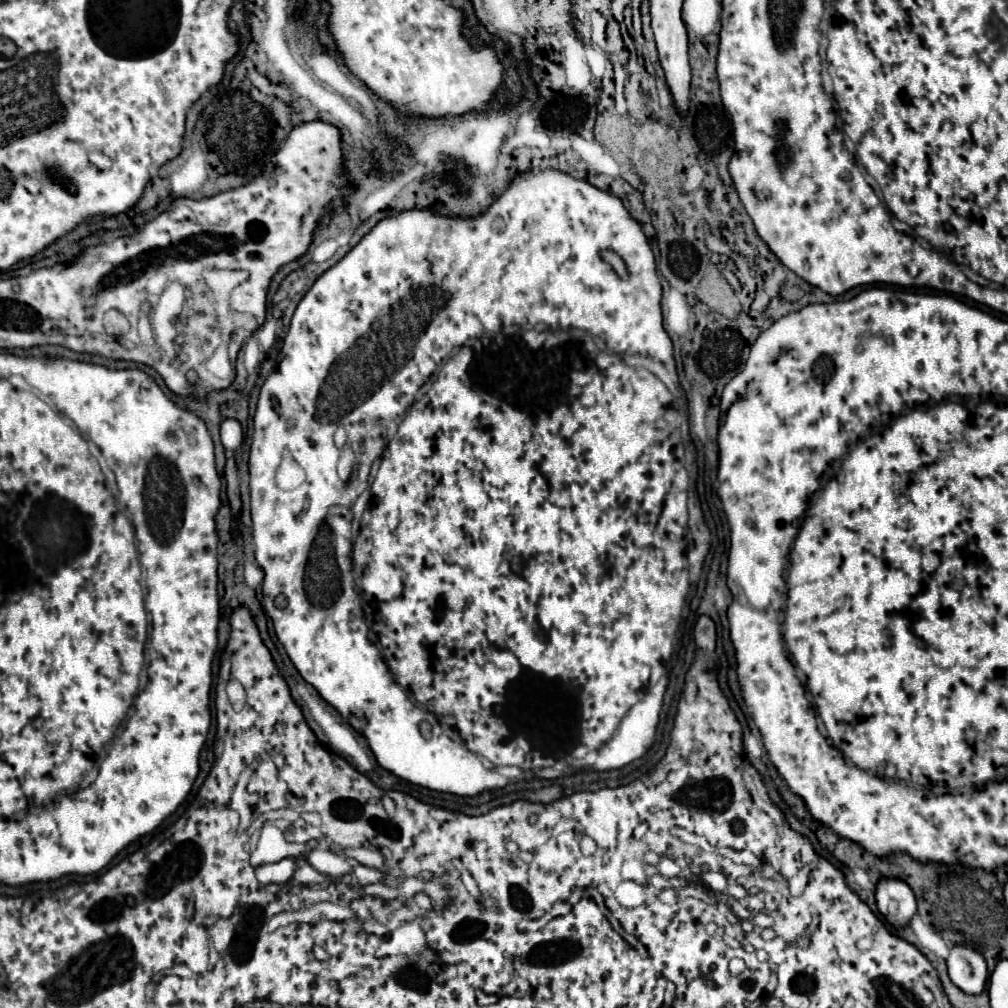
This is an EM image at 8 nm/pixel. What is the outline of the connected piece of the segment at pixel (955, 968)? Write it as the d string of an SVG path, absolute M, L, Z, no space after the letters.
M955 946L955 948L951 948L947 968L949 968L951 982L957 988L961 988L965 994L977 996L985 990L989 972L987 972L985 958L979 956L979 952L971 950L971 948Z

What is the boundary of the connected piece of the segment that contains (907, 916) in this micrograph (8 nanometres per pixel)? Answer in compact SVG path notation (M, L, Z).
M881 880L877 886L877 908L895 928L905 928L917 914L917 902L903 880Z

